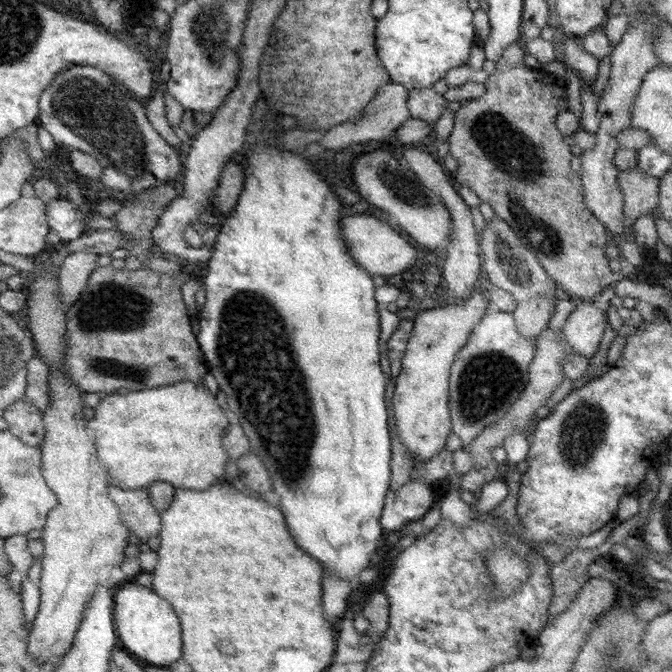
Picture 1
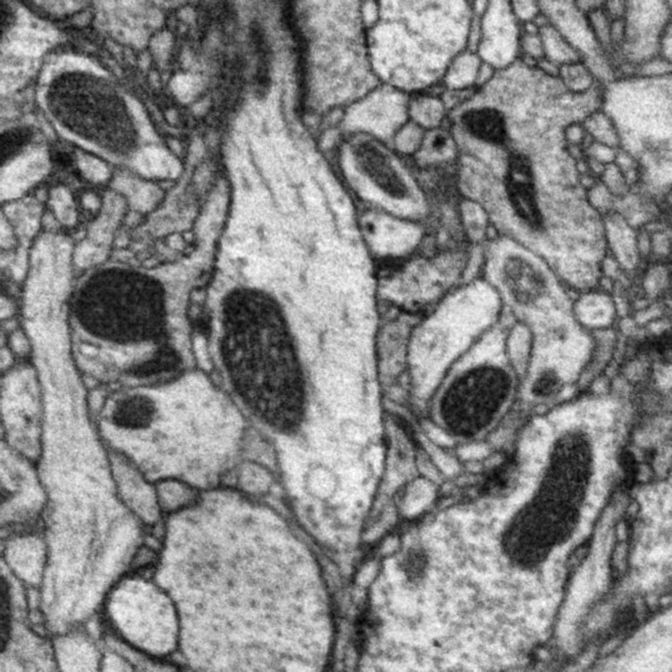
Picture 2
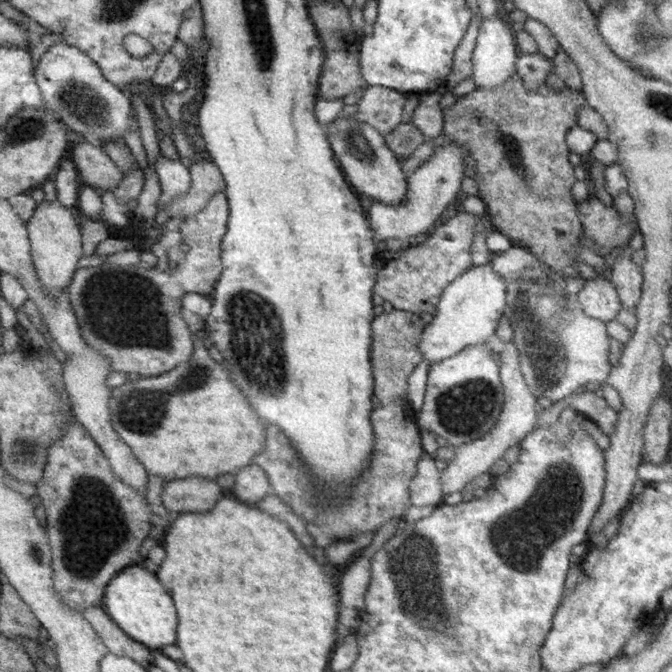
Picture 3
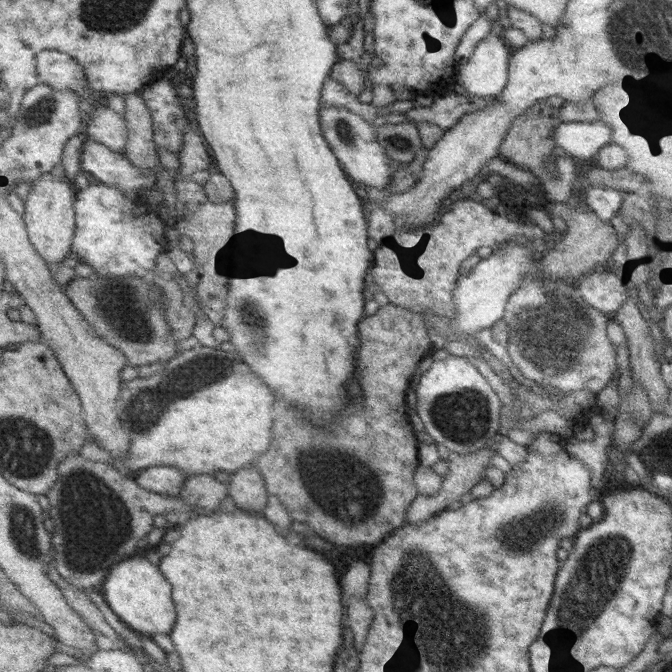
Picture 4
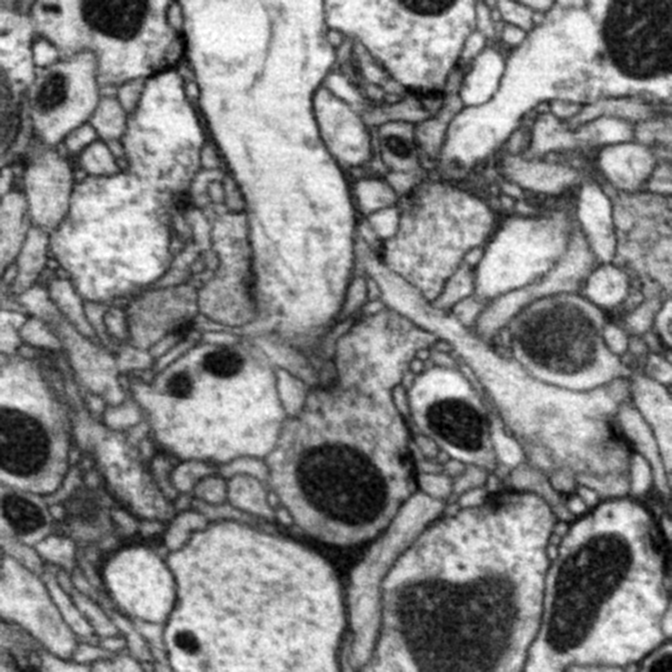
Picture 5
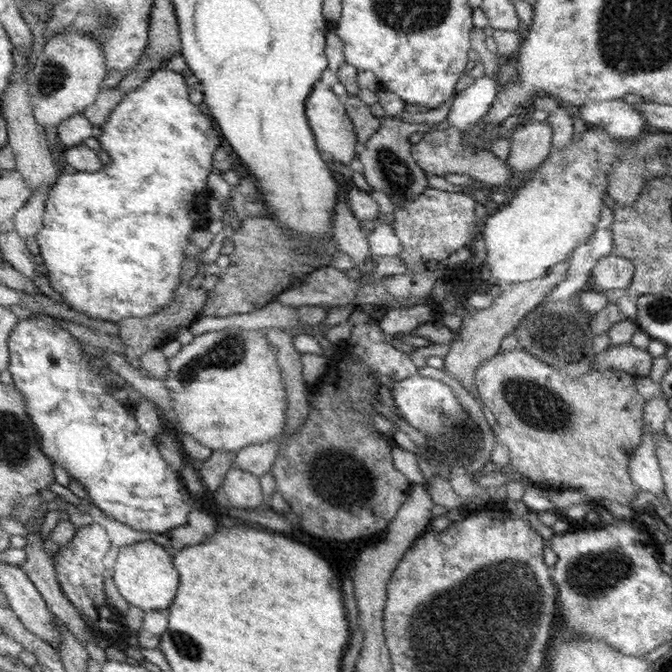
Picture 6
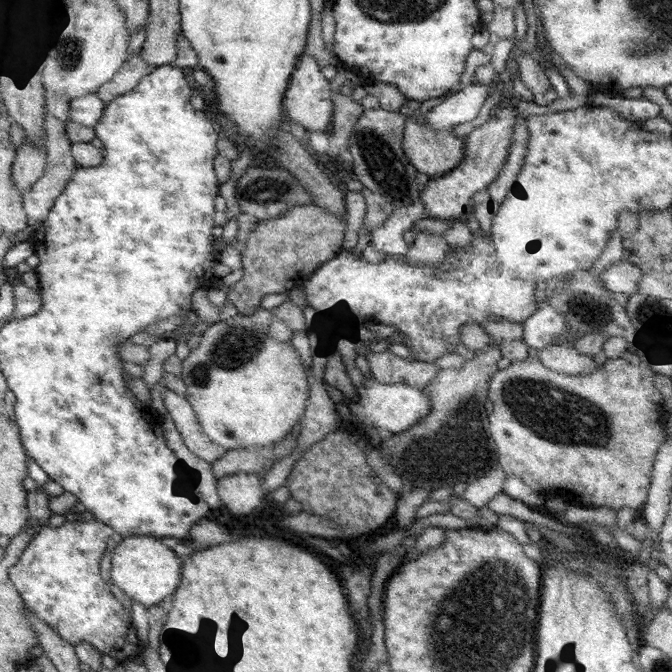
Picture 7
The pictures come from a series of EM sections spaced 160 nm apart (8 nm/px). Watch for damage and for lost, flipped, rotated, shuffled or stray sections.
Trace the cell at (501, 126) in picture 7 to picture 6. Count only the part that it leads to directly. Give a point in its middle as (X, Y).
(436, 224)

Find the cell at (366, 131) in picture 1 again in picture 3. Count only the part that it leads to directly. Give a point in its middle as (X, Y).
(381, 108)

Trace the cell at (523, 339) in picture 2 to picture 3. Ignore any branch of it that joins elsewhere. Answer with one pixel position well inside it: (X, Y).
(518, 417)

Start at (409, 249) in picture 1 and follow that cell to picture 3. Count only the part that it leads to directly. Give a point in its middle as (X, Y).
(436, 183)

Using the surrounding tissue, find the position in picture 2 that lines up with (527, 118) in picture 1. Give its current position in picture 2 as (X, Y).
(527, 118)

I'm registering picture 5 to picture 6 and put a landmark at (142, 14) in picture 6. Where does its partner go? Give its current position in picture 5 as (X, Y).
(148, 8)

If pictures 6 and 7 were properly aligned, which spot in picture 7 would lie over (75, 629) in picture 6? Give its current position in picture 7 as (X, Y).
(73, 632)

